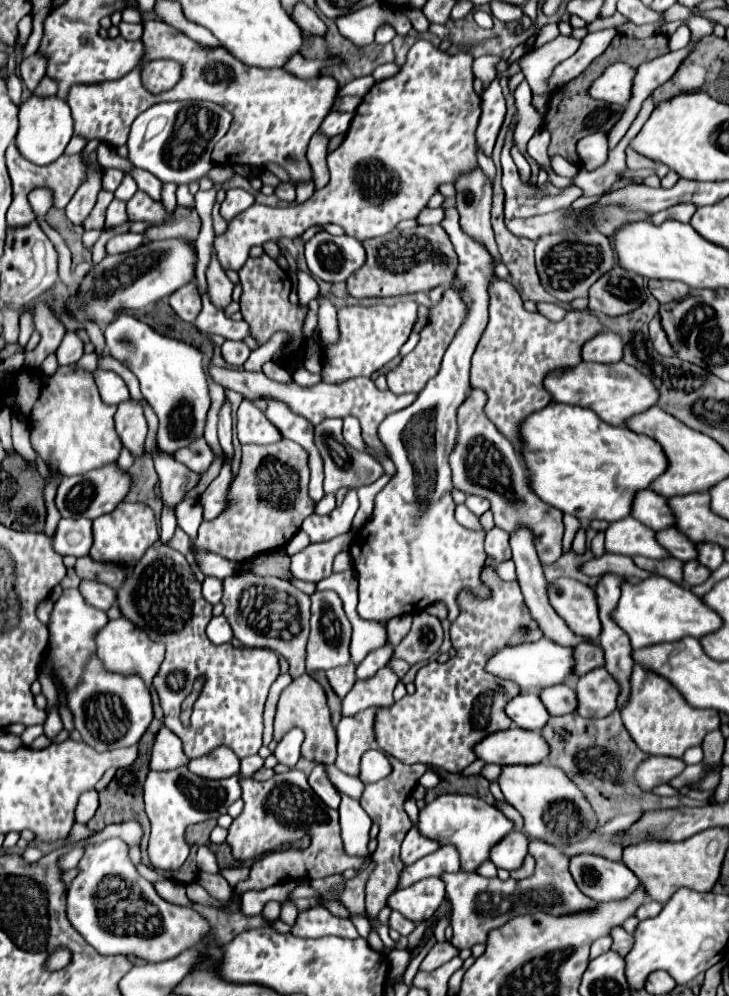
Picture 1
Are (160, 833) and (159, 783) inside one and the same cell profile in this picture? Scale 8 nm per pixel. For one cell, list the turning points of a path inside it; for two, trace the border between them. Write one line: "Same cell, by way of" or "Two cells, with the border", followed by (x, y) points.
Same cell, by way of (160, 808)

